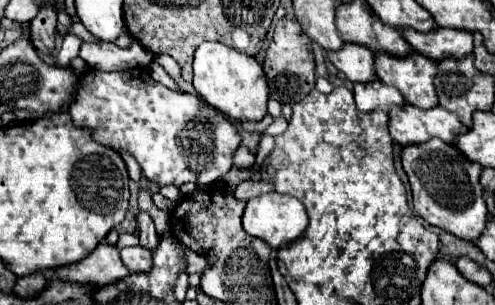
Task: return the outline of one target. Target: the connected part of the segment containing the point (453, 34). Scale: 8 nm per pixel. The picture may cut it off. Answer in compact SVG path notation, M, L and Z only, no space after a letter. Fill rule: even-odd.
M402 28L402 36L408 40L412 50L424 54L432 60L442 58L464 58L464 54L472 52L472 34L458 28L432 28L430 32L422 34L414 28Z

